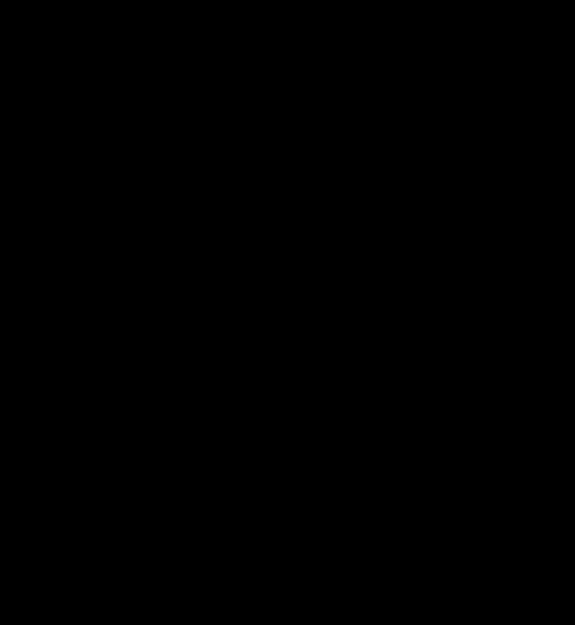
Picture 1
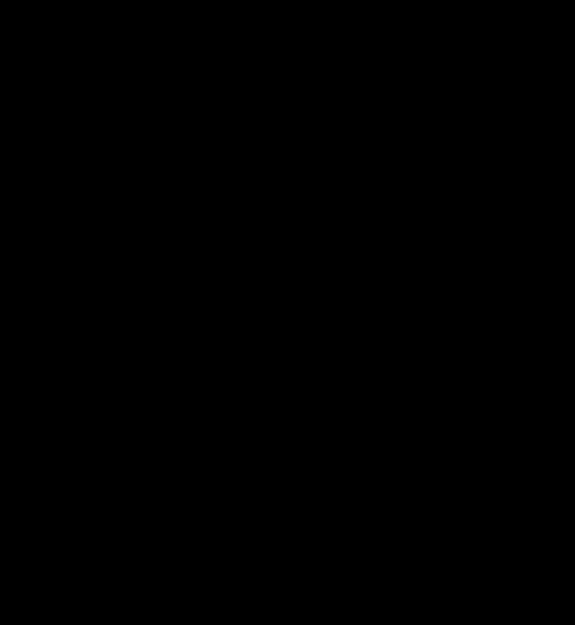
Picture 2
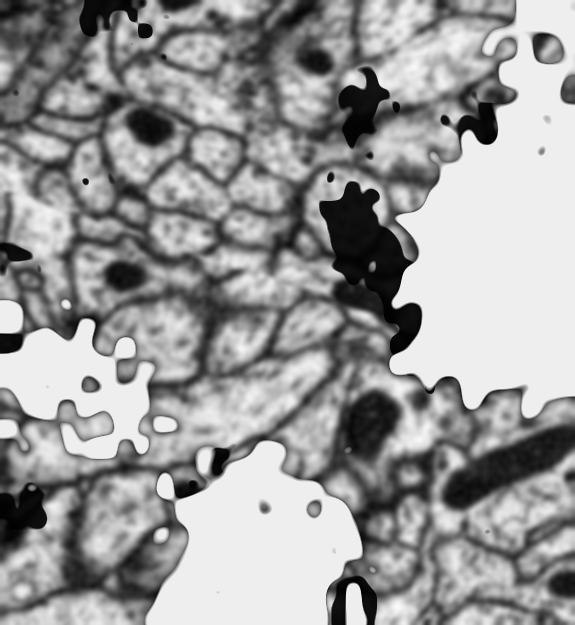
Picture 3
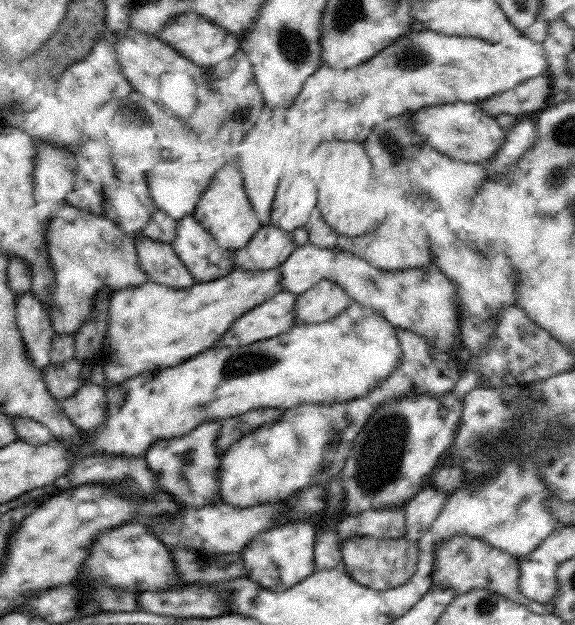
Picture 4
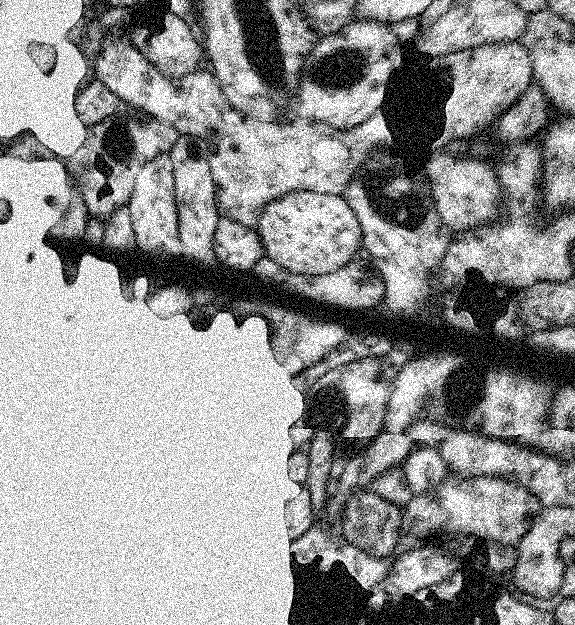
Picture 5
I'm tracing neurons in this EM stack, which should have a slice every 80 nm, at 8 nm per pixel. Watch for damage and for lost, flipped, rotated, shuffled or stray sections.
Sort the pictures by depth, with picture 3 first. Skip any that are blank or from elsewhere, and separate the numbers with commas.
3, 4, 5

